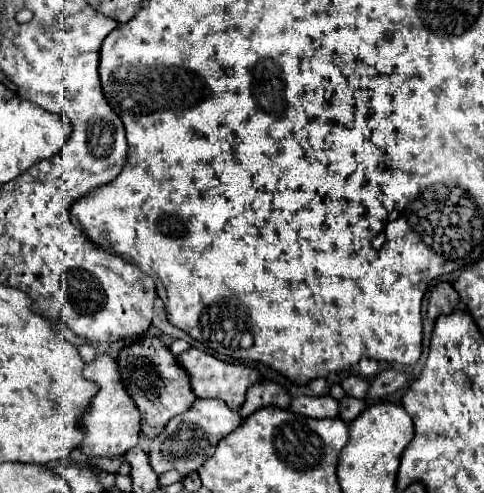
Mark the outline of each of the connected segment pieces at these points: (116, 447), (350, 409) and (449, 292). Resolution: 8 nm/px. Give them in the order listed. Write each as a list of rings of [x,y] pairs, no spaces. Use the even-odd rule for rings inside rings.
[[[108,355],[96,357],[92,363],[84,365],[84,377],[98,385],[98,393],[90,401],[90,407],[86,409],[86,413],[80,417],[80,427],[84,431],[84,439],[78,445],[78,449],[86,457],[108,457],[108,459],[124,457],[132,447],[138,445],[140,413],[120,381],[120,375],[116,369],[116,359],[112,359]]]
[[[344,397],[344,399],[342,399],[342,409],[340,409],[340,419],[346,421],[346,423],[350,423],[350,421],[356,419],[364,409],[366,409],[366,401],[354,399],[354,397]]]
[[[446,281],[434,285],[428,303],[428,319],[434,323],[440,315],[450,315],[456,309],[460,309],[460,299],[454,287]]]

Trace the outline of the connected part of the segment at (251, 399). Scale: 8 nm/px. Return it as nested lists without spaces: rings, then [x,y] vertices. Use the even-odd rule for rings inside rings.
[[[260,381],[260,383],[252,385],[252,389],[248,389],[240,415],[248,417],[256,409],[268,407],[268,405],[274,405],[274,407],[278,405],[280,409],[288,409],[288,403],[290,403],[290,393],[282,385],[278,385],[274,381]]]

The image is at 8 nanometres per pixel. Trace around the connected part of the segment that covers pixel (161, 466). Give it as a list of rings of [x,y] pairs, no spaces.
[[[196,399],[188,411],[172,417],[172,421],[168,421],[164,431],[152,439],[150,451],[148,451],[150,465],[158,475],[176,469],[182,477],[186,477],[198,471],[198,467],[208,457],[212,457],[218,441],[224,439],[228,433],[232,433],[240,423],[242,423],[242,417],[238,415],[238,411],[228,409],[224,401]]]

